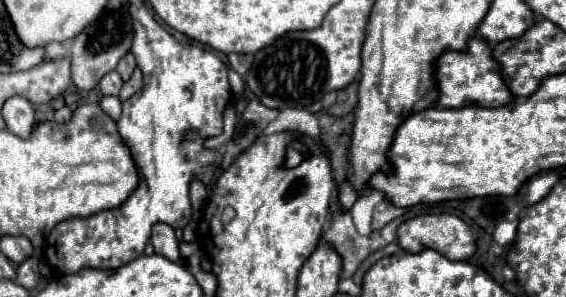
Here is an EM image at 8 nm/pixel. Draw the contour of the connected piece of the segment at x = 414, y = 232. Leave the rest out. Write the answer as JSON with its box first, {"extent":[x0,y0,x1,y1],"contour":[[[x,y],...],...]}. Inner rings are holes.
{"extent":[397,213,477,261],"contour":[[[447,213],[413,217],[413,219],[409,219],[409,221],[399,225],[397,235],[399,235],[399,245],[407,253],[419,253],[423,249],[435,249],[435,251],[439,251],[441,255],[445,255],[451,261],[467,261],[477,249],[471,229],[459,217],[447,215]]]}

